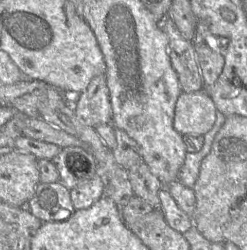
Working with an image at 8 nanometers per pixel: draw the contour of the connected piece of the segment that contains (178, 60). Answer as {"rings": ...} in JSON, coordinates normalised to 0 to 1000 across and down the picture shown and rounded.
{"rings":[[[684,68],[656,84],[652,112],[676,144],[680,216],[737,368],[822,360],[814,288],[777,164],[749,156]]]}

